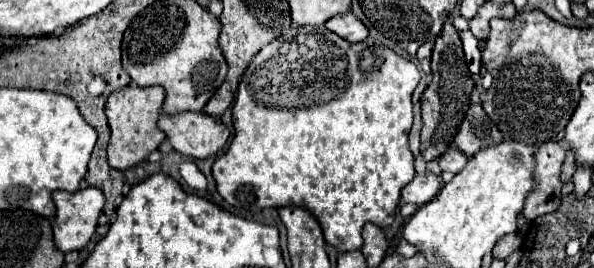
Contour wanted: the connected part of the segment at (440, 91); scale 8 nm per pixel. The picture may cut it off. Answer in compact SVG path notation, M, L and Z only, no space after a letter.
M447 20L443 24L443 30L439 38L435 40L433 46L433 60L431 60L431 72L433 72L433 82L425 90L421 98L421 114L423 114L423 136L421 136L421 156L431 162L439 158L449 144L455 138L455 132L459 130L459 124L471 104L471 92L473 92L473 80L465 64L463 48L461 48L461 38L455 26Z

